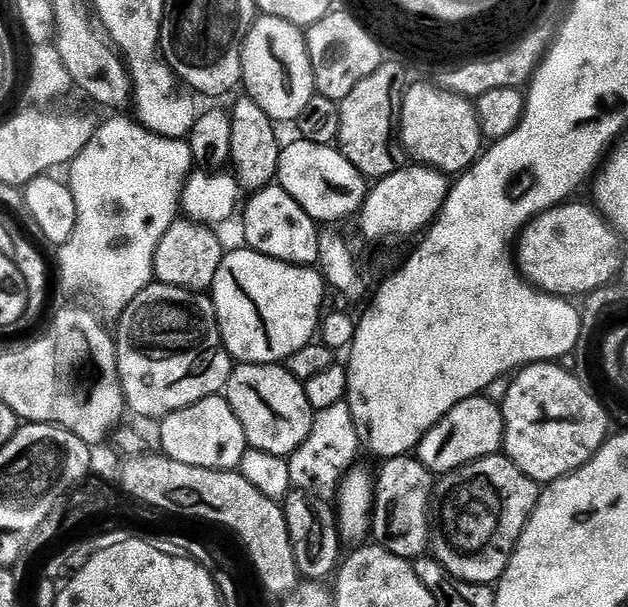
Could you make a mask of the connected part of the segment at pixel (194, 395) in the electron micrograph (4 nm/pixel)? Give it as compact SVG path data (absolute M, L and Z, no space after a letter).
M153 282L146 286L146 290L142 290L142 294L138 294L138 298L134 298L134 302L130 302L130 306L124 308L123 314L115 321L116 369L120 375L127 411L137 412L140 416L163 418L174 414L174 410L202 402L202 398L223 393L234 361L224 349L217 317L211 307L208 309L204 304L191 304L184 299L188 298L183 288Z

